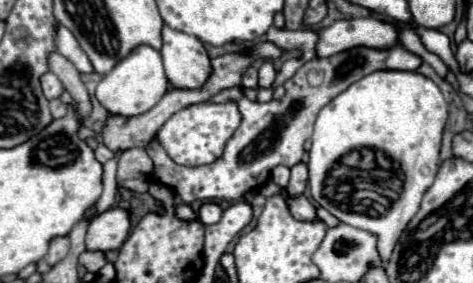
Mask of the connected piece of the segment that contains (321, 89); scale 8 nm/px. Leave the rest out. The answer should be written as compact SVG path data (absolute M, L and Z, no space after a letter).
M395 45L391 49L379 51L369 47L355 47L343 53L337 53L329 59L311 59L307 61L289 81L285 81L285 97L281 101L269 101L269 103L253 103L249 101L239 87L223 89L217 95L213 95L211 103L237 103L237 109L241 113L241 125L231 135L231 139L225 143L223 155L215 159L209 165L199 167L185 167L175 163L163 145L157 141L157 137L151 139L147 145L147 153L153 159L153 171L151 179L175 189L175 193L181 197L183 203L191 201L203 201L203 199L241 199L247 191L259 189L271 175L271 169L275 165L295 165L303 159L303 145L313 133L313 123L317 113L327 105L327 101L335 99L343 89L347 89L351 83L359 81L367 73L373 73L377 69L399 69L399 71L415 71L421 65L421 57L405 49L403 45Z

